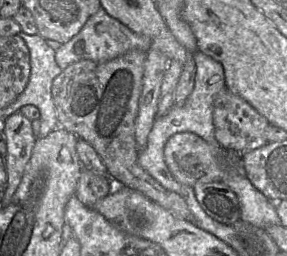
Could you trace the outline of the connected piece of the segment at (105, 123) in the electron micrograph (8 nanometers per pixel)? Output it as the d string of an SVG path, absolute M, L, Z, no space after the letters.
M130 50L106 62L82 60L69 65L52 84L58 123L96 150L114 183L142 193L176 217L192 223L191 212L184 199L163 188L138 163L135 121L146 58L146 52Z

